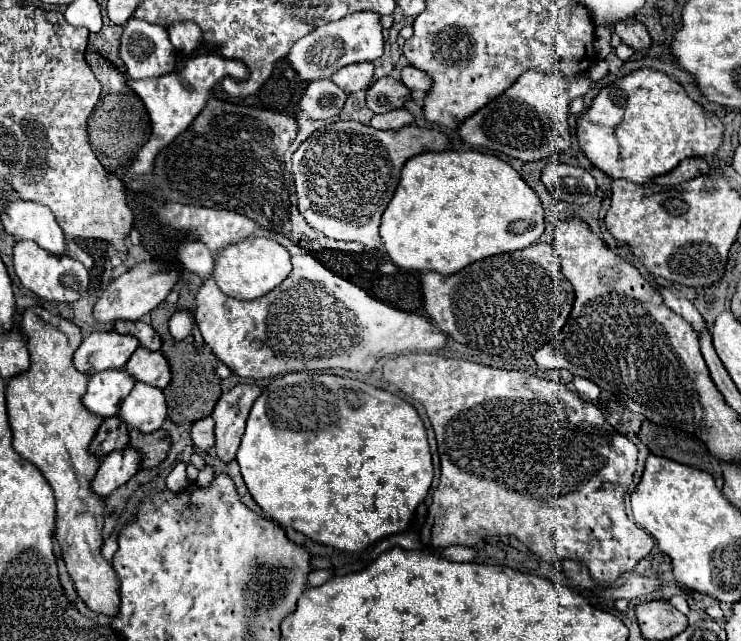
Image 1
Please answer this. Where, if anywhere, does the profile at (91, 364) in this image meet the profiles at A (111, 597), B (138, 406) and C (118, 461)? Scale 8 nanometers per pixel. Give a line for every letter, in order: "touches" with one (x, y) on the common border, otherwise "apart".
A: touches (74, 363)
B: apart
C: apart

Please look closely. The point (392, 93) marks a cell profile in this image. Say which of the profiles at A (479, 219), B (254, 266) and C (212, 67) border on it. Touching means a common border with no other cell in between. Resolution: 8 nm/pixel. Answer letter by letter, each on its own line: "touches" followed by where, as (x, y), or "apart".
A: apart
B: apart
C: apart

